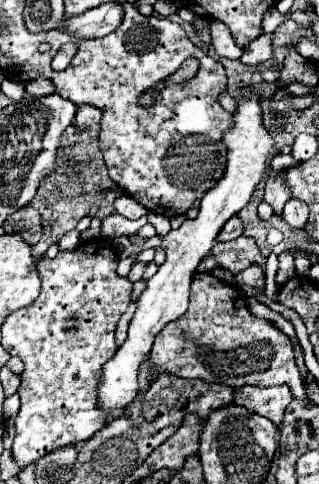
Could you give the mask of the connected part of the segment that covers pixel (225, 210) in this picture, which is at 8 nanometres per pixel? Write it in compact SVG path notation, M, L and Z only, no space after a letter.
M245 88L243 98L237 100L237 106L233 112L233 124L231 128L225 130L223 144L227 146L227 166L225 166L223 178L219 178L219 182L215 182L215 186L203 194L199 214L195 220L185 220L177 230L171 230L165 236L155 234L142 246L134 245L126 236L114 240L116 251L121 258L139 254L148 248L148 244L157 244L159 248L163 248L167 258L163 266L159 266L157 274L147 280L147 288L141 294L137 302L137 312L129 324L127 340L123 342L123 346L119 346L117 354L103 366L103 382L99 386L99 404L107 410L123 408L135 398L139 390L137 370L145 354L151 350L155 334L167 322L177 320L181 314L185 314L187 304L189 304L189 286L191 286L193 272L197 270L199 262L211 252L221 226L249 202L257 184L269 174L267 156L269 152L275 150L275 142L263 126L261 98L251 88Z

